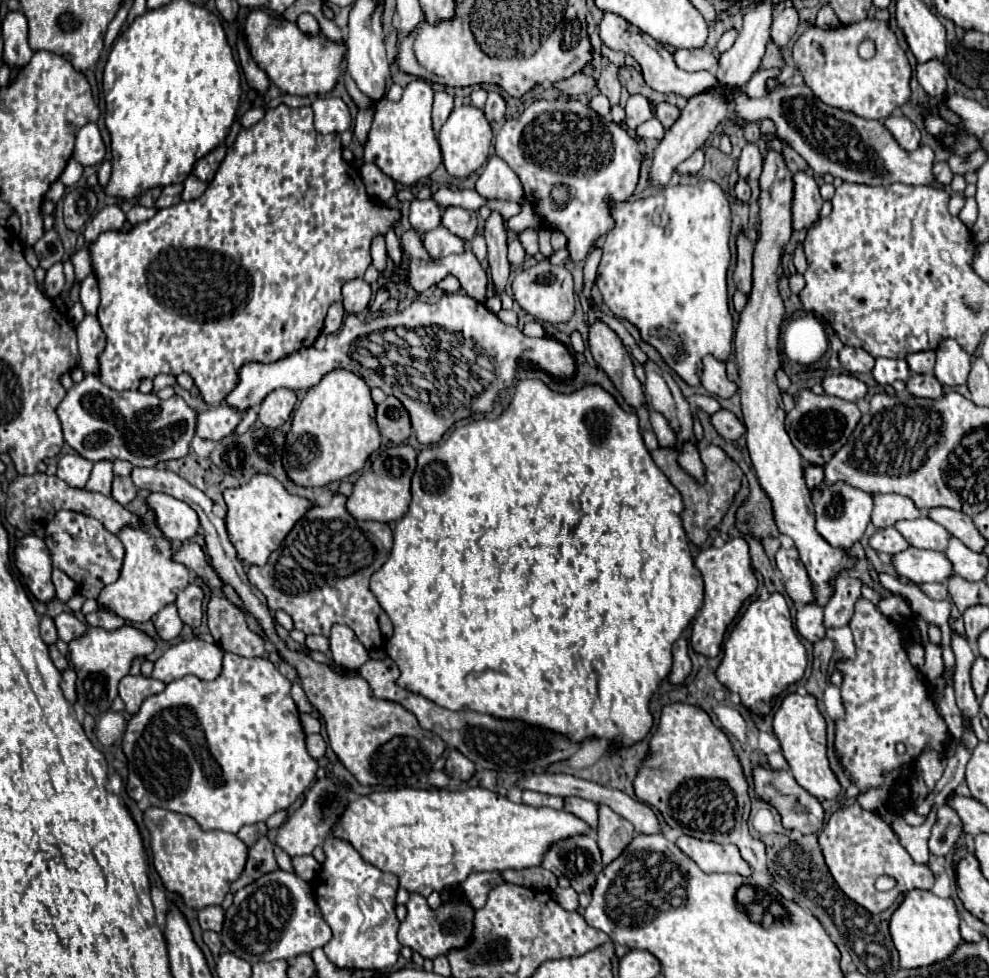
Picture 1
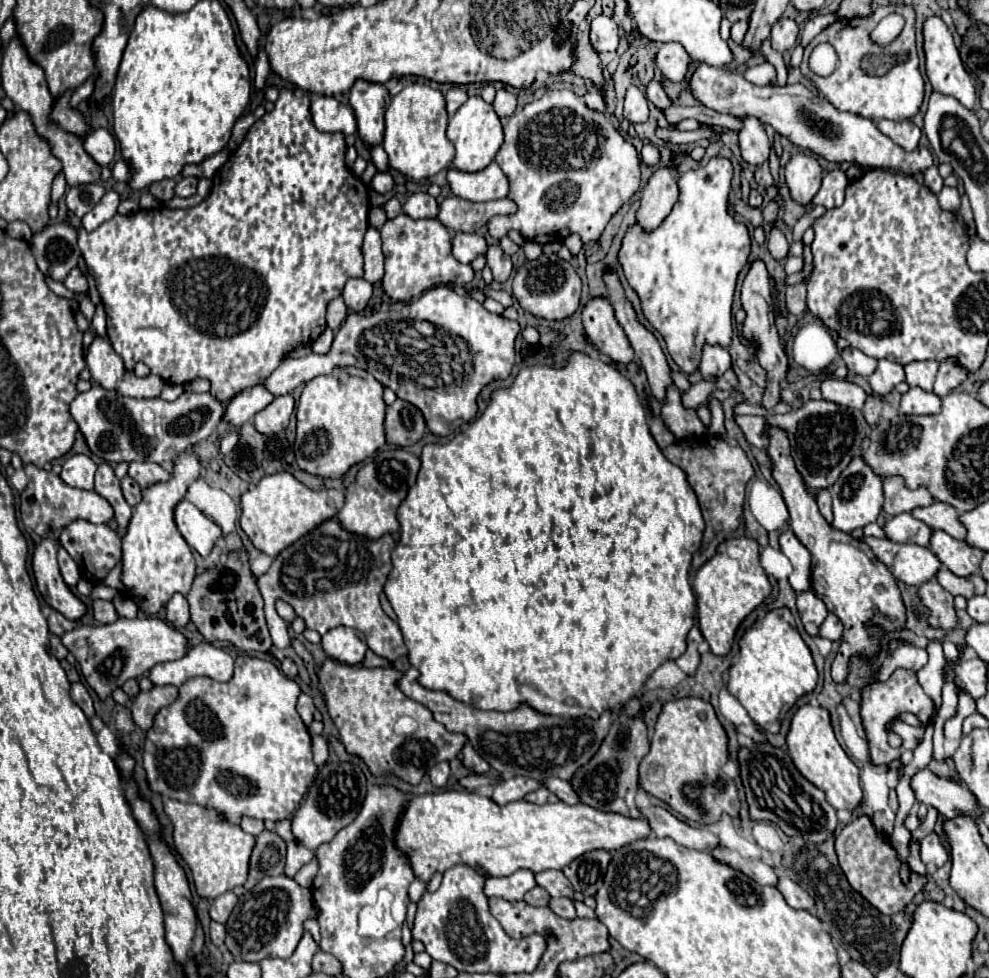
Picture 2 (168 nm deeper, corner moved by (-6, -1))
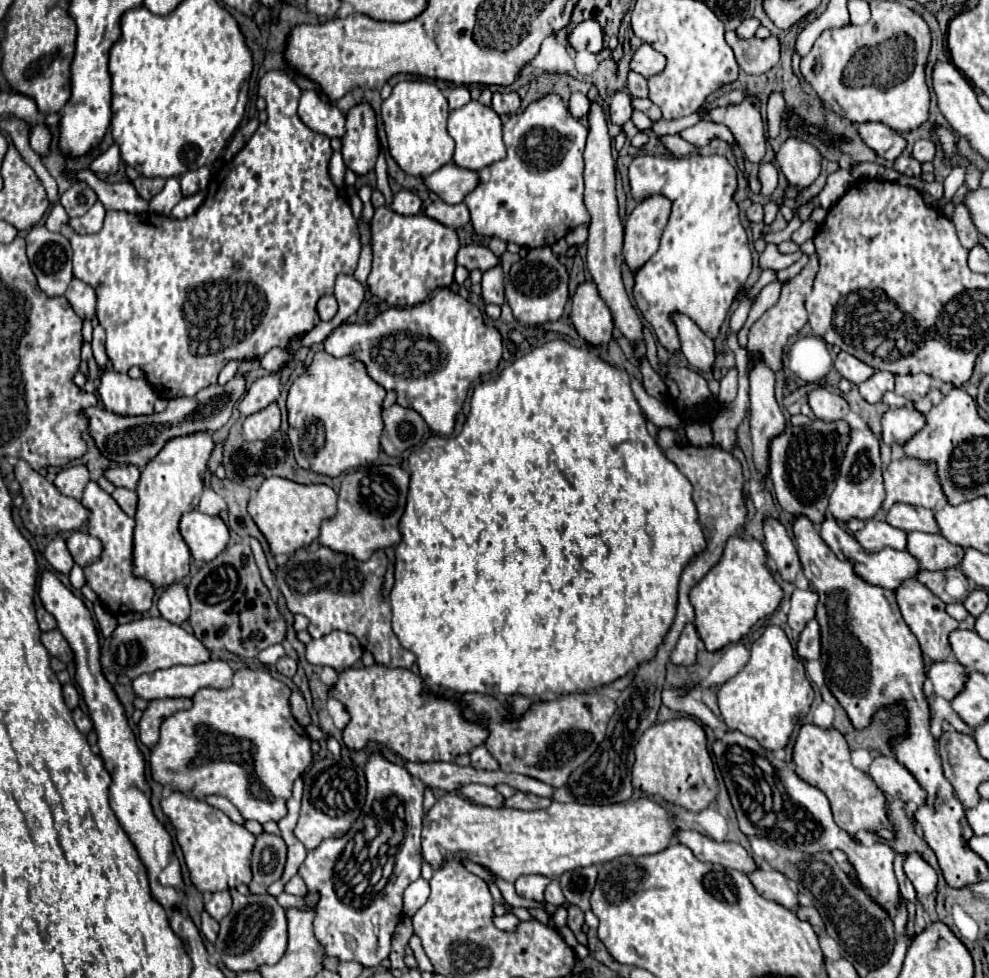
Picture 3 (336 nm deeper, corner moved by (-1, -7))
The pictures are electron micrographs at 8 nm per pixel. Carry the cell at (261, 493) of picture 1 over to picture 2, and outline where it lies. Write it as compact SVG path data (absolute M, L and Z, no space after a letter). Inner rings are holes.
M277 472L271 476L261 478L261 482L257 486L251 486L247 492L243 492L241 496L241 528L247 534L247 538L253 542L253 546L257 550L261 550L263 554L275 558L281 550L285 550L289 544L293 544L295 540L299 540L301 536L305 536L305 532L311 532L317 524L333 518L345 504L345 494L339 490L309 490L307 486L303 486L299 480L295 480L289 472Z

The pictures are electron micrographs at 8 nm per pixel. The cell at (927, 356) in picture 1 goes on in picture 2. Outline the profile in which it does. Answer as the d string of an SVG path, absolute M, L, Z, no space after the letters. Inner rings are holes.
M923 360L923 362L909 362L905 366L905 380L909 386L919 386L927 392L933 390L935 374L937 374L939 362L937 360Z

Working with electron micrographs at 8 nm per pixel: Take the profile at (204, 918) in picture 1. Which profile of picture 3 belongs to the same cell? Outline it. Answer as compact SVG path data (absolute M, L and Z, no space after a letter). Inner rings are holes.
M228 890L212 894L212 898L206 902L206 910L208 910L210 916L216 918L216 920L222 920L222 918L230 912L230 908L232 908L232 898L230 898Z

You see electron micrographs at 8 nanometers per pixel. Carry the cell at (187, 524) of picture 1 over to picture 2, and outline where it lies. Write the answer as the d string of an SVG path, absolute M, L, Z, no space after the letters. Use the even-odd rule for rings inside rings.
M181 500L175 506L175 524L185 542L201 556L207 556L221 538L221 528L187 500Z

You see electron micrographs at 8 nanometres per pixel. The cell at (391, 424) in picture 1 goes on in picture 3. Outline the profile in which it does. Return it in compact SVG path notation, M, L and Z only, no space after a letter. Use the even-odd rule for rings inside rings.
M394 404L382 410L382 420L384 432L380 436L380 446L388 456L398 456L420 444L424 436L424 420L416 410Z

